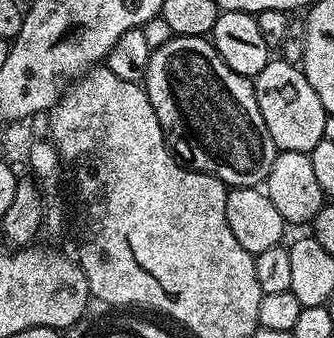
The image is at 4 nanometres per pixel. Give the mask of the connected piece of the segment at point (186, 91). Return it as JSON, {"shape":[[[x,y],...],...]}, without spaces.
{"shape":[[[173,35],[168,42],[153,49],[150,65],[146,67],[144,87],[175,156],[186,158],[190,152],[197,171],[207,172],[227,186],[253,188],[265,181],[272,170],[276,149],[272,134],[268,134],[268,126],[264,126],[260,106],[256,106],[253,83],[229,68],[207,37]]]}

